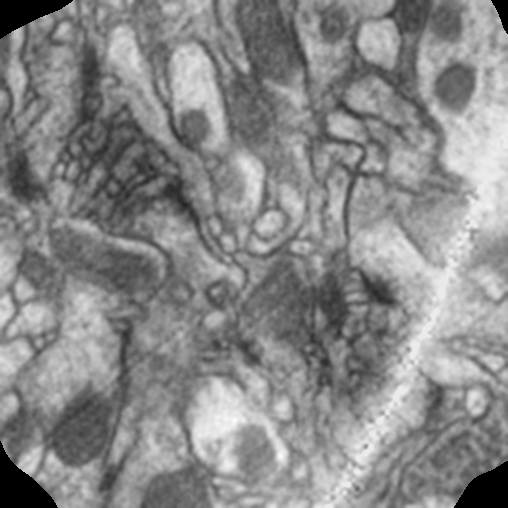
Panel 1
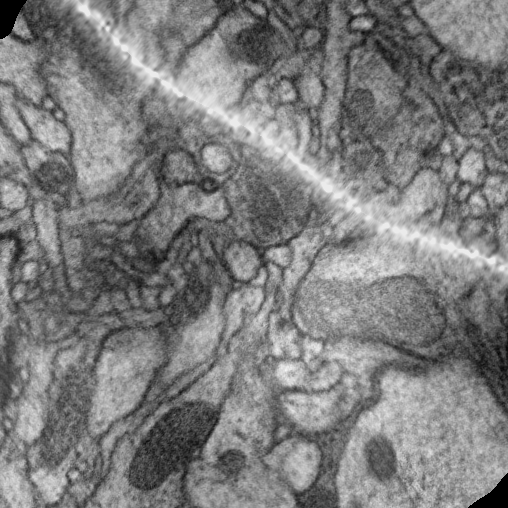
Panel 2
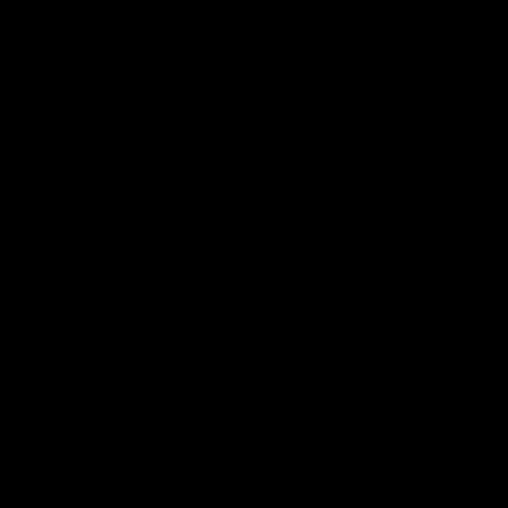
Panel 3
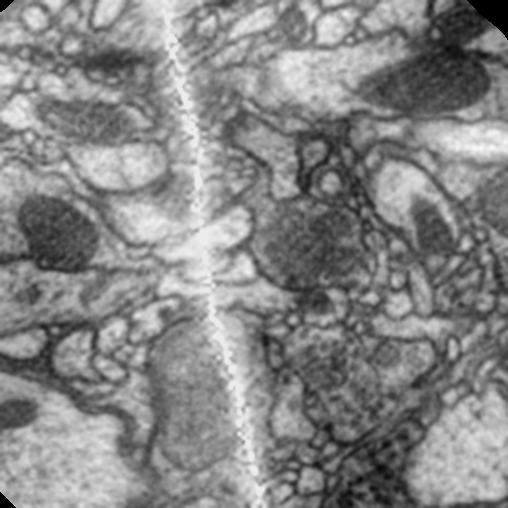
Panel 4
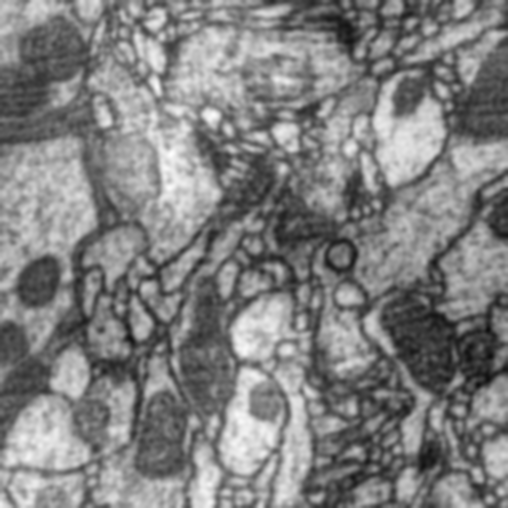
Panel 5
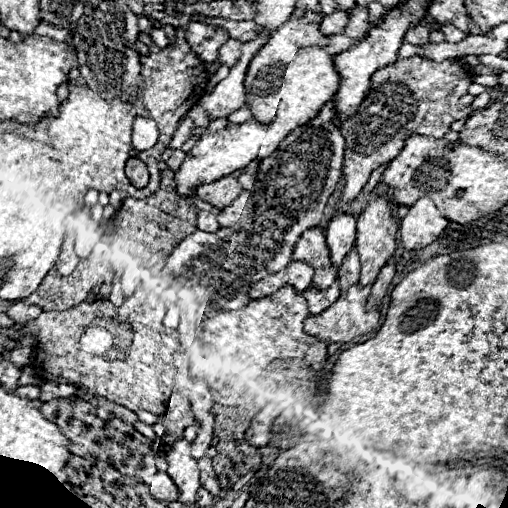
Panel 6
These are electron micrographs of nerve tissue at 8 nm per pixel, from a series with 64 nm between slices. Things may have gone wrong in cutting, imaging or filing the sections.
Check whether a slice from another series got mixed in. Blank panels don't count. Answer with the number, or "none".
none

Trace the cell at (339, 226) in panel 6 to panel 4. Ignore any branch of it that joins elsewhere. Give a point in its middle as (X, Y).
(110, 337)

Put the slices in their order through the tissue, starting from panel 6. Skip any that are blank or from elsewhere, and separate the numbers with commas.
6, 5, 1, 2, 4

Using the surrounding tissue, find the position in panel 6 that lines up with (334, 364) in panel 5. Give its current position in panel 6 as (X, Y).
(185, 81)

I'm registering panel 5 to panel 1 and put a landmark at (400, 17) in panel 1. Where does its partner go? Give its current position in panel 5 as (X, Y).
(41, 381)

